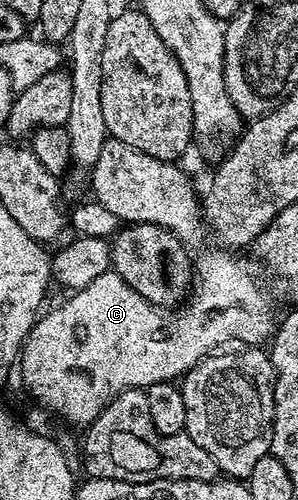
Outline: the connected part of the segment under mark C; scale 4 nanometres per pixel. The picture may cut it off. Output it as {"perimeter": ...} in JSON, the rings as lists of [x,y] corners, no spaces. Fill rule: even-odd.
{"perimeter":[[[221,247],[212,248],[198,257],[196,254],[195,284],[192,286],[191,296],[187,304],[176,311],[151,304],[118,273],[110,271],[99,275],[95,283],[70,292],[69,298],[58,309],[38,316],[33,329],[25,337],[19,358],[21,381],[29,388],[30,395],[43,408],[62,417],[67,424],[87,427],[123,391],[144,391],[160,381],[176,382],[232,337],[241,341],[237,343],[244,343],[249,347],[264,346],[275,332],[273,301],[269,298],[264,283],[257,278],[256,271],[247,262],[237,258],[240,256],[236,252],[226,251]]]}

